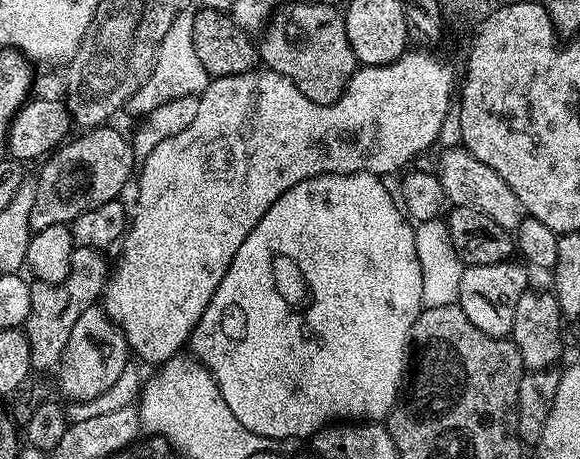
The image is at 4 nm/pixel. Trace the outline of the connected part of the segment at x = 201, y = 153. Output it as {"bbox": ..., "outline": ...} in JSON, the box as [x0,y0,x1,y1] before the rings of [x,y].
{"bbox":[100,48,456,364],"outline":[[[422,48],[411,49],[395,62],[389,62],[383,66],[362,66],[355,70],[342,95],[327,106],[321,106],[308,100],[308,96],[304,96],[304,92],[300,92],[300,88],[296,88],[296,84],[292,84],[292,80],[288,80],[288,76],[280,76],[280,72],[275,70],[255,68],[240,75],[228,75],[211,80],[206,85],[204,93],[197,95],[198,107],[192,124],[188,124],[184,128],[184,132],[176,132],[176,136],[164,140],[164,144],[158,144],[149,156],[141,159],[140,169],[136,174],[138,207],[135,210],[133,207],[132,217],[129,219],[126,233],[120,243],[122,255],[119,256],[115,266],[113,263],[106,280],[106,289],[100,299],[106,316],[122,329],[122,334],[126,337],[126,343],[129,344],[133,357],[135,359],[143,358],[146,362],[154,362],[153,364],[161,364],[170,361],[181,351],[178,350],[181,346],[183,349],[189,343],[190,333],[198,327],[198,321],[204,308],[208,308],[208,300],[212,300],[220,280],[224,280],[224,272],[228,272],[228,264],[232,264],[232,256],[236,256],[236,252],[240,252],[240,244],[244,244],[248,232],[252,232],[252,228],[256,228],[256,224],[262,219],[264,212],[268,212],[268,208],[272,208],[272,204],[276,204],[276,200],[280,200],[280,196],[284,196],[284,192],[288,192],[288,188],[292,188],[300,180],[314,178],[317,174],[387,176],[386,174],[394,174],[397,170],[405,171],[411,165],[409,162],[417,154],[424,153],[437,140],[438,133],[441,132],[442,125],[446,122],[446,117],[449,114],[451,117],[450,93],[453,90],[455,93],[456,78],[454,82],[453,68],[448,63],[441,62],[434,52],[427,52]]]}

